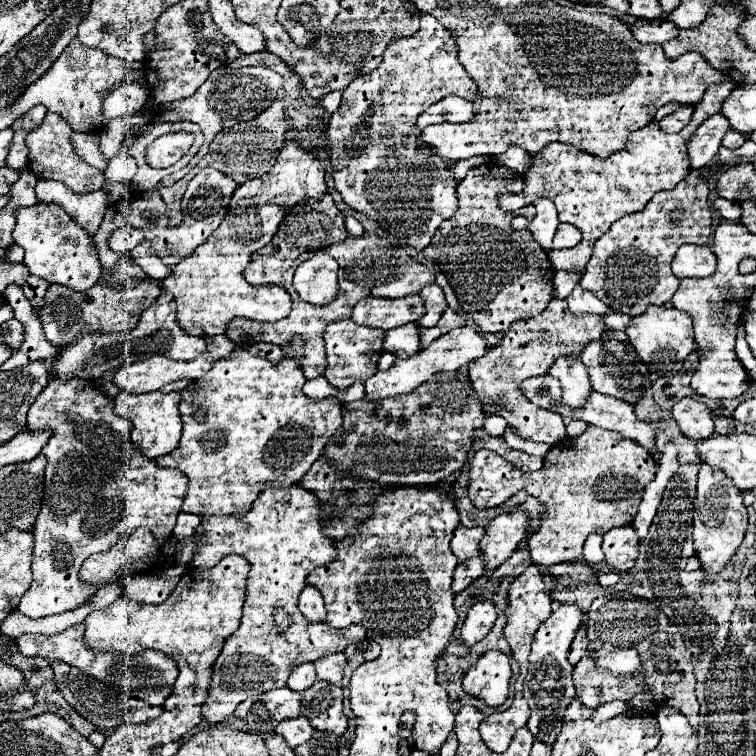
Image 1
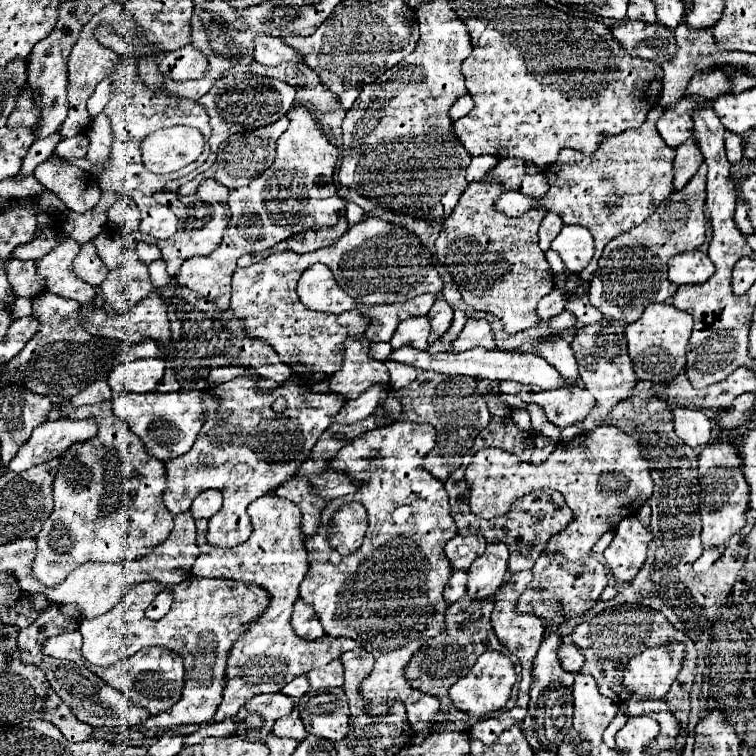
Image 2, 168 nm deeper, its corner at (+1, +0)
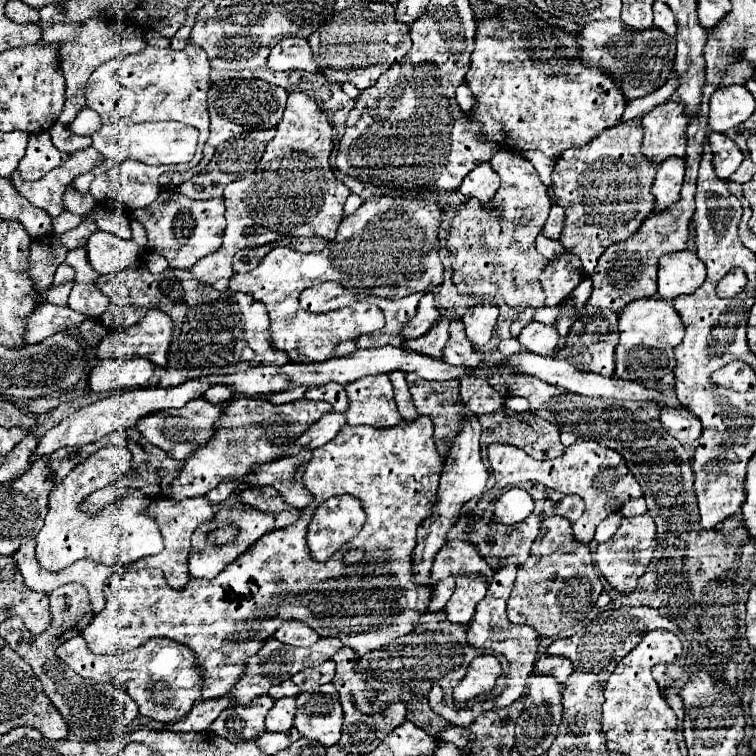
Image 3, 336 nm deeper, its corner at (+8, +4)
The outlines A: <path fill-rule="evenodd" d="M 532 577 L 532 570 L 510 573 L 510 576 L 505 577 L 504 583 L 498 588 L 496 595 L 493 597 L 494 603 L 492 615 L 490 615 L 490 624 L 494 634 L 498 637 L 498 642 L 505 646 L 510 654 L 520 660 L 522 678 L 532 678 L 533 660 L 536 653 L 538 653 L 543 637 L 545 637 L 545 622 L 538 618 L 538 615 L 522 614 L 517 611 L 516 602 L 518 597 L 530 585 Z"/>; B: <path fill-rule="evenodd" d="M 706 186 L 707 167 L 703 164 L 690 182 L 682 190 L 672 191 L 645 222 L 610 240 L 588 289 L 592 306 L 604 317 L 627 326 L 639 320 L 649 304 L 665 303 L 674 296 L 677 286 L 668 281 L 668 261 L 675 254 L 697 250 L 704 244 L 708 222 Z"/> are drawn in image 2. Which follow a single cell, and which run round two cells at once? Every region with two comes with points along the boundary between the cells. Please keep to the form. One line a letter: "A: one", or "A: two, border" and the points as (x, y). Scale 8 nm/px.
A: one
B: one

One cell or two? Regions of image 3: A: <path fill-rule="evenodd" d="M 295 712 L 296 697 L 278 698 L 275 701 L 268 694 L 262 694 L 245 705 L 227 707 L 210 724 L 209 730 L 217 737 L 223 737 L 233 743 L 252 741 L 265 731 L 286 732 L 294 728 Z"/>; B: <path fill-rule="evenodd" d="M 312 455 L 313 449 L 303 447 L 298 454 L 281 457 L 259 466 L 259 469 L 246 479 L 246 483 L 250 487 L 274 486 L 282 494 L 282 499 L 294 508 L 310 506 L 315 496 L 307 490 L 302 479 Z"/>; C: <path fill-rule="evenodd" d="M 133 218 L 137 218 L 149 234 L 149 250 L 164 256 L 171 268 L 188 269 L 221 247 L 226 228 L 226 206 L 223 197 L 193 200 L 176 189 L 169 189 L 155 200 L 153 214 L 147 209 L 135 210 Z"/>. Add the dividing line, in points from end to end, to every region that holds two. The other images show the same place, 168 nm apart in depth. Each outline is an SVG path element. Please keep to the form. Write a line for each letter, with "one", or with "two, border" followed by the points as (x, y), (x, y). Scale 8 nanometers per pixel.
A: two, border (275, 701), (264, 719), (266, 730)
B: one
C: one

